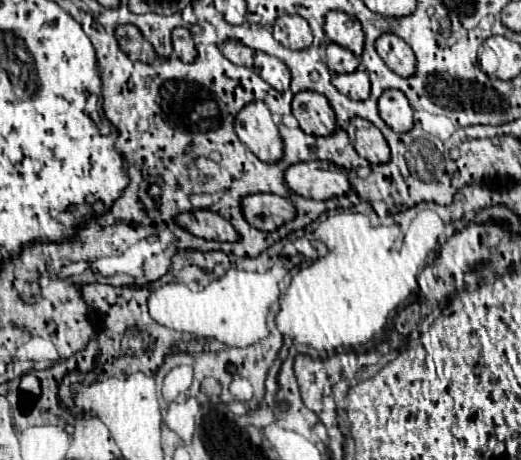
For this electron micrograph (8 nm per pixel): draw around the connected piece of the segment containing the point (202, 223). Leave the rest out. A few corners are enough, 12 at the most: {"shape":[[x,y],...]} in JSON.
{"shape":[[212,210],[184,212],[178,226],[194,236],[236,242],[234,226]]}

